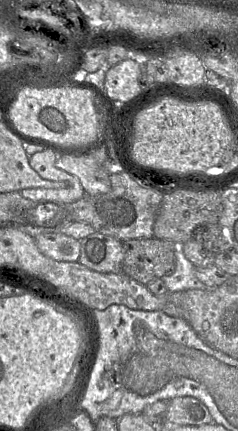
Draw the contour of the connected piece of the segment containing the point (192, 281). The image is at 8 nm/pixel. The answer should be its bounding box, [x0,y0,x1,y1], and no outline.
[164,244,207,293]

